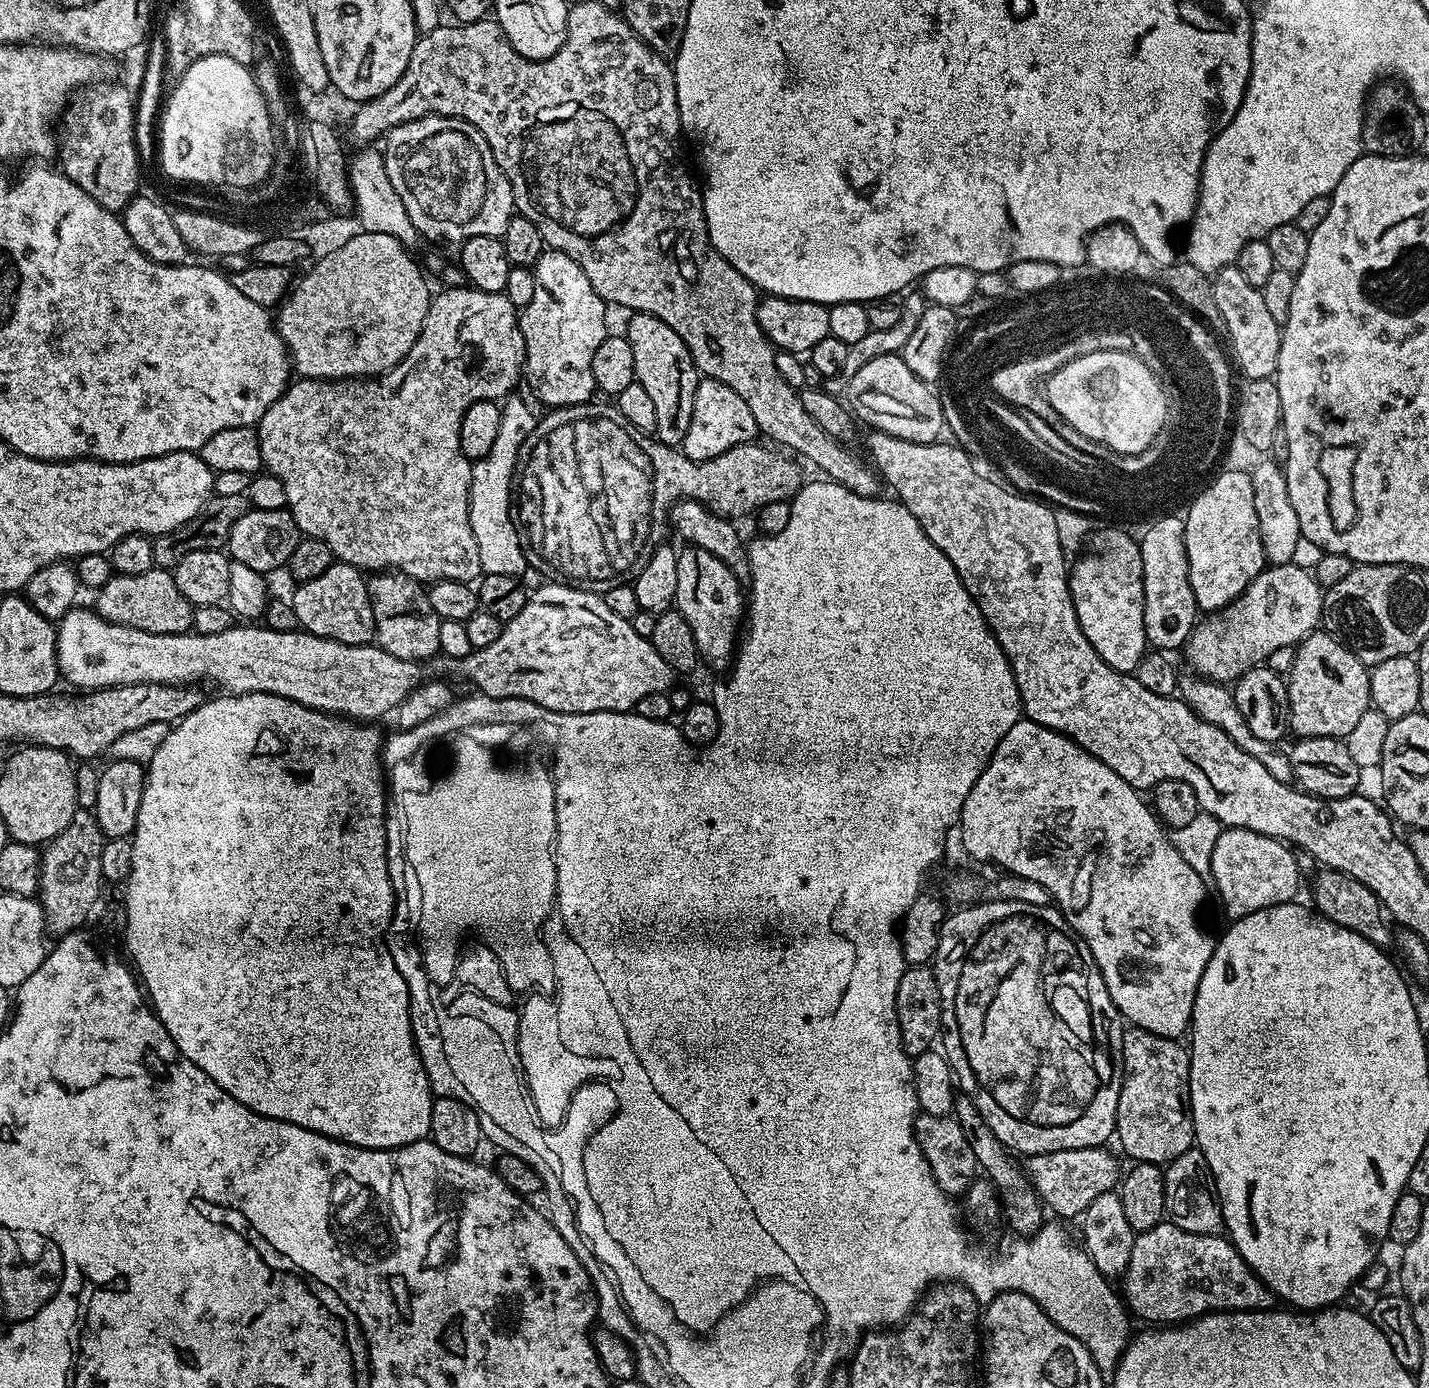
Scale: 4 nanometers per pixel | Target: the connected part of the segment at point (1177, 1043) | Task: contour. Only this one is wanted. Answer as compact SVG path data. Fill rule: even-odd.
M1125 1027L1124 1037L1122 1038L1122 1050L1120 1051L1120 1059L1122 1061L1122 1079L1120 1082L1120 1097L1118 1098L1118 1114L1116 1115L1116 1131L1115 1139L1120 1139L1120 1148L1129 1156L1129 1161L1139 1162L1142 1164L1159 1164L1167 1166L1172 1160L1178 1158L1180 1154L1190 1151L1194 1147L1196 1135L1194 1134L1194 1126L1192 1125L1192 1107L1188 1099L1190 1098L1190 1052L1187 1047L1183 1048L1180 1040L1171 1040L1170 1038L1162 1038L1158 1034L1150 1034L1150 1030L1142 1030L1141 1028Z

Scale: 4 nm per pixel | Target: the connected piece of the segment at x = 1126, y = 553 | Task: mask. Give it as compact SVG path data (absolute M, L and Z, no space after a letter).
M1104 528L1101 532L1093 531L1092 545L1088 553L1077 564L1070 568L1068 585L1074 602L1074 614L1078 614L1078 626L1082 626L1082 634L1098 650L1102 662L1109 664L1119 672L1135 673L1138 662L1144 657L1149 647L1144 629L1144 575L1142 574L1142 554L1139 543L1120 528Z

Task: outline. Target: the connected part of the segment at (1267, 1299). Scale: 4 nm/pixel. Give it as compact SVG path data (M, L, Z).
M1171 1222L1159 1224L1149 1232L1137 1235L1122 1283L1122 1300L1128 1312L1135 1319L1137 1316L1140 1320L1149 1320L1152 1326L1175 1326L1208 1312L1262 1312L1271 1309L1274 1303L1272 1292L1254 1274L1242 1254L1238 1254L1231 1240L1223 1235L1192 1234Z

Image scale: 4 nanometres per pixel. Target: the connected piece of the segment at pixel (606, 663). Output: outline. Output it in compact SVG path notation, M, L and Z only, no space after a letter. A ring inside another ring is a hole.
M544 582L537 592L531 593L530 599L526 606L522 606L522 610L512 620L507 621L502 630L502 634L498 634L495 642L490 642L490 646L473 650L469 656L461 660L455 660L443 654L437 654L427 661L426 668L432 671L431 675L436 678L448 678L451 672L460 671L470 683L473 689L479 690L485 696L492 696L496 700L502 698L518 698L519 700L529 700L538 706L542 706L546 710L554 710L562 714L590 714L591 712L630 712L636 707L636 703L641 698L646 698L646 694L654 694L655 692L668 692L673 687L674 673L671 666L662 658L662 654L658 654L658 650L654 650L651 639L649 637L638 634L634 631L632 621L618 618L618 614L614 614L614 610L610 610L610 606L606 606L603 595L588 591L587 588L573 588L570 584L562 584L559 582Z

